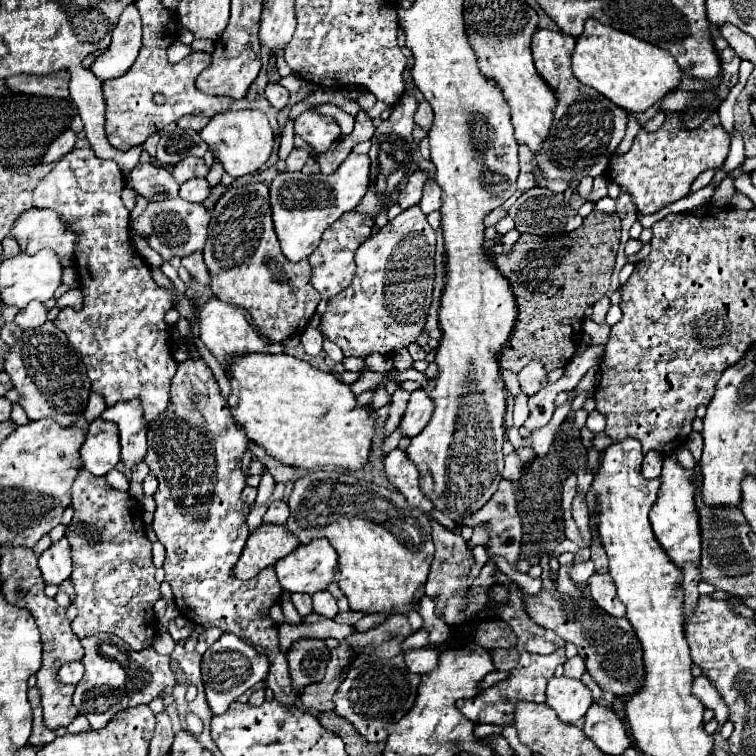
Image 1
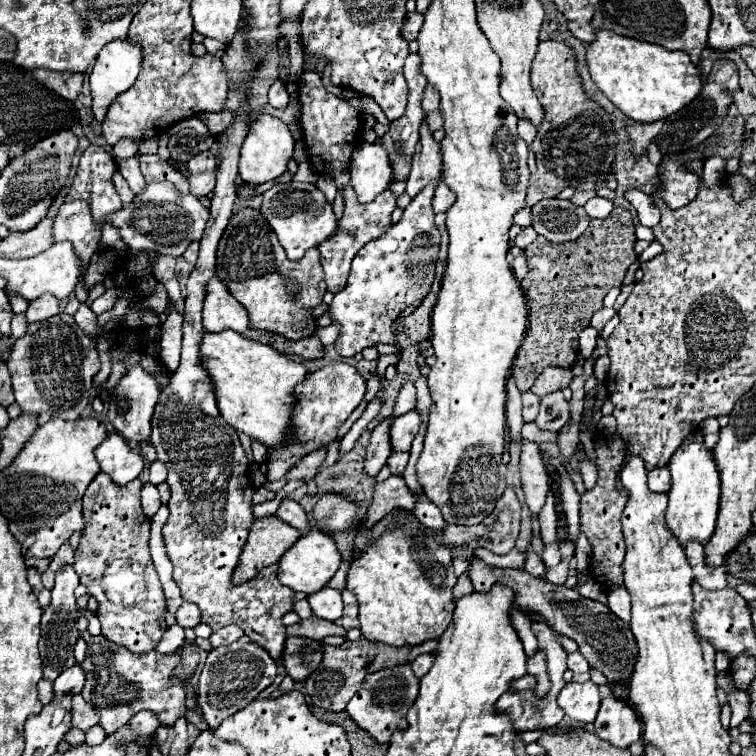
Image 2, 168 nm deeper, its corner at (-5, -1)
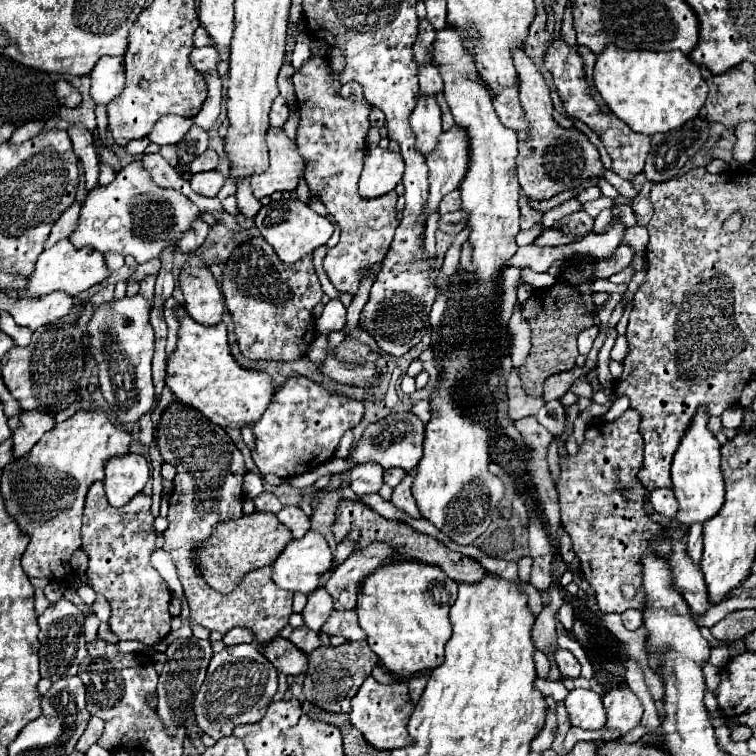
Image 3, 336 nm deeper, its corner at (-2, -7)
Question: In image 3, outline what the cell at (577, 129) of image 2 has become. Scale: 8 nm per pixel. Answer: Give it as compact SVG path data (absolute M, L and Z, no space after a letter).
M514 50L514 66L520 78L520 104L528 128L518 134L518 156L516 156L516 174L520 188L528 198L546 200L564 190L576 190L592 176L610 178L614 172L604 170L596 146L578 130L560 128L552 118L552 100L550 88L544 82L538 66L520 50Z

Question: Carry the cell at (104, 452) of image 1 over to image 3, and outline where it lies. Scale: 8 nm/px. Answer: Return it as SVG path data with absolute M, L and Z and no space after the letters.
M126 454L122 458L112 458L106 464L104 488L108 502L116 508L128 504L134 494L140 494L148 482L148 462L142 454Z

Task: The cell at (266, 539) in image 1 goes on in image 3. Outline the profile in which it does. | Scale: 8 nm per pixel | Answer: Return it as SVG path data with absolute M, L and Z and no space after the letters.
M254 512L242 516L238 522L222 522L214 528L214 534L206 538L206 542L198 542L194 550L194 558L198 562L198 572L206 578L206 584L216 592L228 594L238 586L238 580L258 568L272 566L286 544L292 540L290 530L278 522L276 514Z

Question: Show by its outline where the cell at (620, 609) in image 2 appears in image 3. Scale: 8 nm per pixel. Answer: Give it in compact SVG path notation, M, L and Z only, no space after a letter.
M626 610L622 614L622 622L628 630L638 630L644 624L644 616L642 616L640 610Z

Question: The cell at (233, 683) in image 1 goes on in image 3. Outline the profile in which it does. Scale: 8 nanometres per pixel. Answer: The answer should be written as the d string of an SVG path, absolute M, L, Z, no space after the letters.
M256 644L226 646L222 652L214 654L206 672L206 680L196 696L194 714L198 726L214 740L230 736L240 724L254 724L264 718L266 708L278 688L278 670L260 654Z

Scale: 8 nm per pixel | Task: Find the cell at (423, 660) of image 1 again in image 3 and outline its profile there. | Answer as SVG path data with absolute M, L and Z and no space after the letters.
M426 676L410 678L410 680L408 680L408 686L410 686L410 700L412 700L412 704L416 706L418 700L420 700L420 696L422 696L422 692L424 692L424 688L426 688Z

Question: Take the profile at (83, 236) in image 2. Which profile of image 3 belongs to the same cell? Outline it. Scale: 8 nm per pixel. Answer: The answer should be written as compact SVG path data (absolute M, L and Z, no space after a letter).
M132 162L118 172L114 182L88 192L82 204L78 228L70 234L70 240L78 248L92 246L98 252L118 252L122 256L132 254L136 262L144 264L150 258L158 258L168 242L178 242L196 218L198 208L184 194L150 182L150 174L142 170L142 164Z

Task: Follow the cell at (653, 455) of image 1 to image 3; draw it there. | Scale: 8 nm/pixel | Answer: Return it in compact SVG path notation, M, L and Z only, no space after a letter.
M656 488L650 490L650 502L654 506L654 510L662 516L674 518L674 514L678 512L678 502L674 498L674 492L670 488Z

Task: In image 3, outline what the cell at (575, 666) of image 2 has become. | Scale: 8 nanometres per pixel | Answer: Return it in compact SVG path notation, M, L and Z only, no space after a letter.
M558 648L556 650L556 664L558 664L564 678L578 678L580 676L580 664L570 650Z

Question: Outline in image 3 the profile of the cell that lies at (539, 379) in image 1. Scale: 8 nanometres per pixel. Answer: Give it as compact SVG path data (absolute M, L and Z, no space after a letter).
M572 368L572 370L568 370L568 372L560 372L560 374L552 374L546 382L544 382L544 400L548 402L548 400L558 400L558 398L562 398L566 392L568 392L568 388L572 386L572 382L578 378L578 376L582 376L584 374L584 370L582 368Z

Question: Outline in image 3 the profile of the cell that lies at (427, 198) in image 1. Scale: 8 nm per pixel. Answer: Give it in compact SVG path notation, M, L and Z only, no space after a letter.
M454 190L454 192L450 192L450 194L446 194L446 196L442 198L442 202L440 202L440 206L438 206L438 212L440 212L440 214L456 212L456 210L460 210L460 206L462 206L460 190Z

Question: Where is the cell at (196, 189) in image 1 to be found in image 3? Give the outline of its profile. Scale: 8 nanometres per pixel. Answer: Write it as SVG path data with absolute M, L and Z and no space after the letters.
M212 170L212 172L194 174L192 180L190 180L190 184L192 184L192 190L196 194L214 198L220 192L220 188L224 186L224 180L226 180L226 176L220 170Z

